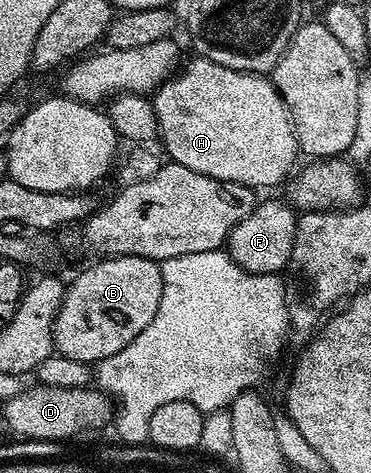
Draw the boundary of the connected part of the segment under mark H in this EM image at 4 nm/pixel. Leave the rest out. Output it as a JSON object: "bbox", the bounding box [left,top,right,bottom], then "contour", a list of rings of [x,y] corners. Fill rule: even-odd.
{"bbox":[153,55,300,190],"contour":[[[196,55],[195,60],[191,60],[178,69],[177,74],[172,75],[170,80],[156,88],[153,93],[153,103],[157,114],[157,126],[159,127],[158,139],[163,140],[163,148],[168,152],[170,159],[181,166],[189,166],[189,170],[197,170],[197,174],[205,174],[209,178],[217,178],[221,182],[237,182],[246,188],[262,190],[262,188],[275,188],[283,179],[286,181],[292,175],[296,167],[295,159],[300,159],[299,143],[295,127],[291,121],[289,110],[281,98],[281,94],[276,90],[274,83],[266,75],[253,72],[238,72],[229,70],[229,66],[221,66],[217,62],[207,60],[204,56]]]}

